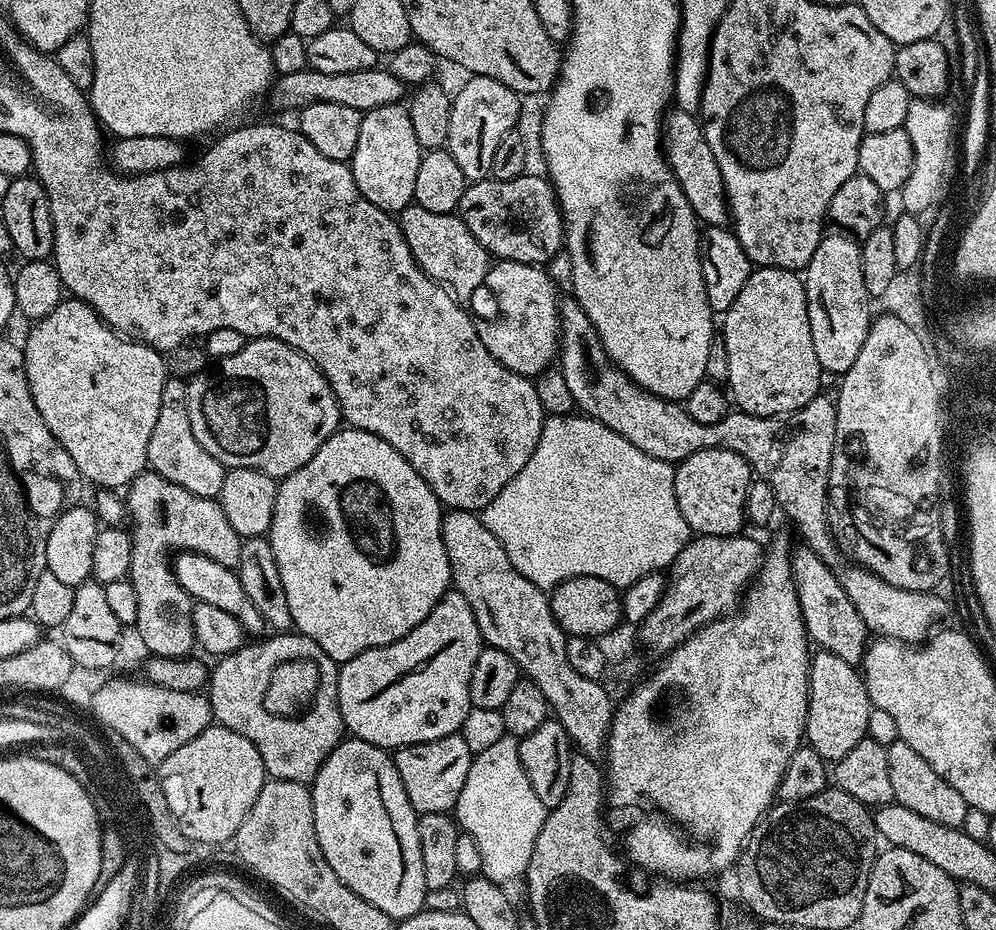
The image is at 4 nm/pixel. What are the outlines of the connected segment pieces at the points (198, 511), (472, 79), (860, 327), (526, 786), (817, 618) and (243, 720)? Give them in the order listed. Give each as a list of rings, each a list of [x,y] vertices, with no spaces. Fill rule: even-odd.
[[[151,470],[139,472],[127,485],[126,512],[136,523],[136,532],[131,533],[132,553],[130,554],[130,570],[127,580],[134,586],[134,594],[138,594],[138,618],[134,625],[134,631],[140,635],[140,640],[149,649],[153,656],[162,658],[185,657],[193,651],[196,639],[192,629],[192,605],[191,596],[182,590],[182,586],[176,580],[170,563],[171,550],[183,550],[185,552],[197,552],[206,558],[214,558],[214,562],[222,562],[222,566],[234,568],[238,566],[240,557],[240,542],[242,537],[236,533],[234,526],[226,518],[226,514],[220,508],[219,503],[213,497],[190,494],[190,490],[182,490],[178,482],[170,482],[170,478],[162,478],[162,474]]]
[[[469,75],[468,81],[452,96],[450,134],[446,149],[458,162],[468,182],[487,180],[492,175],[494,149],[506,134],[517,127],[522,116],[522,100],[514,90],[494,78]]]
[[[836,230],[821,236],[818,250],[810,258],[810,262],[802,270],[804,289],[806,290],[806,310],[810,318],[810,338],[814,338],[814,354],[818,354],[818,362],[825,373],[842,374],[854,366],[854,358],[862,350],[862,342],[866,342],[868,328],[872,325],[874,312],[868,309],[870,297],[866,290],[866,282],[862,279],[862,254],[860,244],[851,235]]]
[[[505,734],[489,749],[475,753],[454,809],[457,825],[474,838],[478,854],[482,854],[483,876],[501,886],[508,886],[511,880],[519,876],[521,879],[527,873],[530,854],[534,854],[534,842],[538,842],[538,830],[542,830],[546,815],[522,768],[519,748],[519,739]]]
[[[807,546],[799,547],[791,549],[792,577],[796,583],[798,602],[809,641],[817,649],[838,654],[842,662],[859,665],[870,643],[870,633],[866,622],[862,622],[862,614],[854,610],[854,602],[850,602],[846,590],[837,582],[833,568],[826,566],[826,562],[822,562],[822,558],[814,554],[814,550],[810,550]]]
[[[295,630],[269,637],[269,640],[260,640],[257,644],[245,643],[243,648],[219,657],[211,665],[206,689],[208,704],[212,708],[213,721],[219,727],[242,734],[242,738],[256,747],[265,773],[271,779],[311,785],[322,762],[326,762],[328,755],[346,736],[338,702],[338,664],[328,657],[318,642]]]

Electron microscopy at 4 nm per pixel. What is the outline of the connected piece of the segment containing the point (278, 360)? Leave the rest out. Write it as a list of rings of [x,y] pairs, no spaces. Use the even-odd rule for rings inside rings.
[[[269,336],[249,339],[242,346],[242,350],[238,350],[238,354],[230,354],[230,358],[215,361],[207,370],[200,372],[187,381],[187,385],[190,426],[194,430],[194,438],[198,438],[198,442],[202,442],[206,454],[214,454],[214,458],[218,458],[218,462],[222,462],[225,469],[228,470],[249,468],[250,470],[258,470],[262,474],[273,478],[283,478],[294,474],[294,470],[306,466],[306,462],[310,462],[310,458],[314,458],[314,454],[318,454],[320,447],[335,434],[342,424],[340,407],[324,375],[301,352],[286,346],[281,340],[272,340]]]

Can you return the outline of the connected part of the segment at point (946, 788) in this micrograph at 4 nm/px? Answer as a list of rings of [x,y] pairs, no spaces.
[[[895,740],[887,749],[895,803],[906,806],[906,810],[914,810],[914,814],[922,814],[922,818],[942,822],[942,826],[963,829],[969,807],[962,794],[958,794],[958,790],[954,790],[954,786],[950,786],[950,782],[946,782],[946,778],[942,778],[942,774],[938,774],[938,770],[934,770],[934,766],[905,740]]]

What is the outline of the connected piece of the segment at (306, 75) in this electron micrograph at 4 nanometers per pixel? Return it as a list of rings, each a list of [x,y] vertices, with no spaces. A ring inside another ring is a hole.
[[[384,66],[367,68],[366,70],[354,70],[347,74],[322,74],[318,70],[306,67],[298,70],[298,74],[276,76],[270,89],[270,97],[272,96],[272,104],[276,108],[299,110],[318,102],[334,102],[334,106],[350,106],[350,110],[358,110],[363,114],[370,110],[378,110],[378,106],[390,106],[391,104],[401,103],[405,99],[404,92],[406,96],[405,84],[398,78],[394,78],[394,74],[390,74],[387,67]]]

